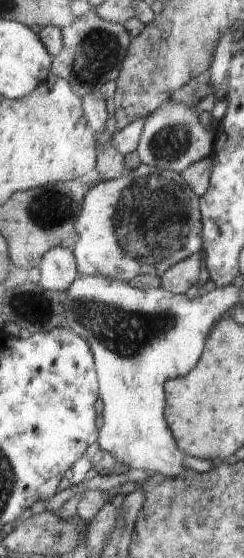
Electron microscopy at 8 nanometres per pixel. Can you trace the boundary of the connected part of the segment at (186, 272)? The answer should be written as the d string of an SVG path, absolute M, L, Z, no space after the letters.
M200 253L175 263L166 274L161 276L161 287L173 294L185 294L192 285L196 285L200 273Z

